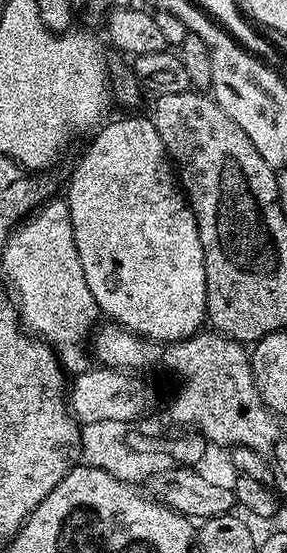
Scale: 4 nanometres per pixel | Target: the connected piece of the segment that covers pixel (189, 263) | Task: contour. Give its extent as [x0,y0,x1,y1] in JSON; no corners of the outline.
[65,118,207,343]

